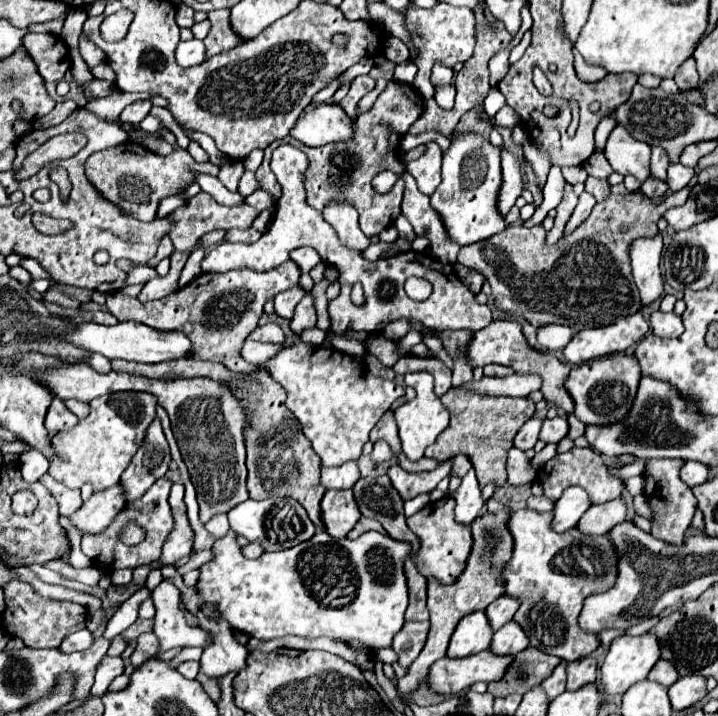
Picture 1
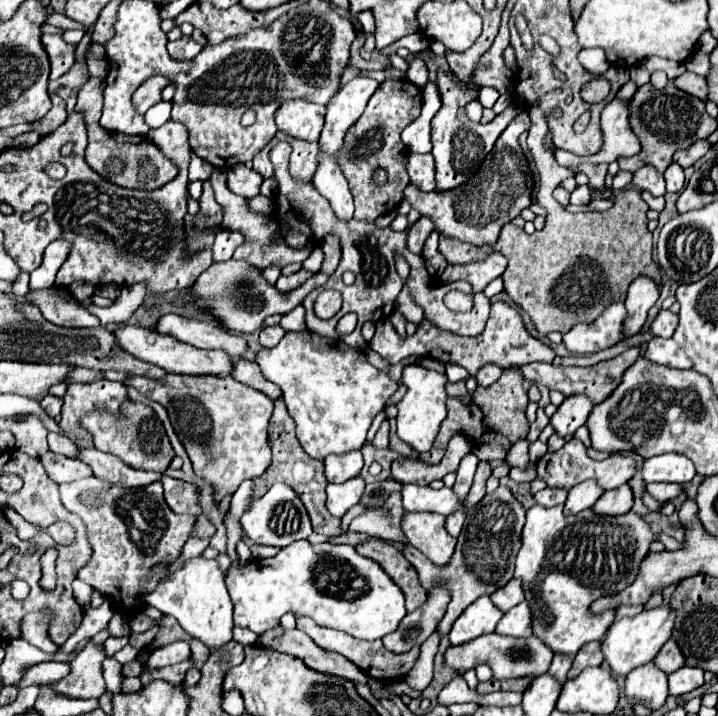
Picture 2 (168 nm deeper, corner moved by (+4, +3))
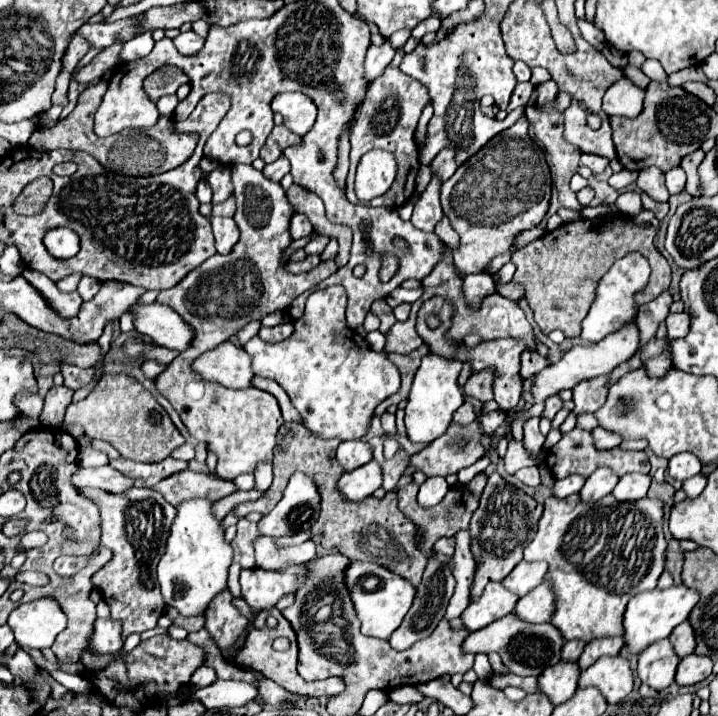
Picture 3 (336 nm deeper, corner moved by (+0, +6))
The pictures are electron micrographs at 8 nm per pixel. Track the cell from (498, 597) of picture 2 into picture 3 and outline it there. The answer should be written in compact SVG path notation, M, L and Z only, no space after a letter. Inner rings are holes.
M521 561L505 579L505 587L517 595L525 595L529 593L531 589L535 589L543 579L545 579L545 573L547 573L547 563L545 561L535 561L535 563L529 563L529 561Z

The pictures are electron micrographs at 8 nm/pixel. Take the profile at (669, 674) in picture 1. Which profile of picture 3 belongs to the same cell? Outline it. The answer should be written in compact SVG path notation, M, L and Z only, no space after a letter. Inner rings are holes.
M683 621L671 635L669 635L669 641L673 643L673 647L677 649L677 655L679 657L685 657L685 655L691 655L695 651L695 631L691 627L689 621Z

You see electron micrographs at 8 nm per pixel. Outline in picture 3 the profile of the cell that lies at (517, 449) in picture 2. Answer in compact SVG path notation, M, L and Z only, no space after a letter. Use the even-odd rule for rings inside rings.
M531 417L525 423L525 431L523 431L525 449L537 455L543 451L543 441L545 441L545 435L541 435L541 431L539 431L539 417Z

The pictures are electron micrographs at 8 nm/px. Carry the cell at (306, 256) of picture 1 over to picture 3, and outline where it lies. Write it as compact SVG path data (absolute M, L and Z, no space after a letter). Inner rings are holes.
M297 213L297 215L293 215L293 219L291 219L291 237L293 239L301 239L301 237L307 237L311 231L313 231L313 227L311 227L311 221L305 217L305 215L301 215L301 213Z

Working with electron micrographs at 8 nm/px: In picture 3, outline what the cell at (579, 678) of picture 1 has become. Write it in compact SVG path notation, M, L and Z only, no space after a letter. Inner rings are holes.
M601 637L601 639L593 639L585 645L585 651L583 655L579 657L579 667L581 669L587 669L591 667L599 657L603 655L619 655L621 649L623 649L625 641L623 637Z

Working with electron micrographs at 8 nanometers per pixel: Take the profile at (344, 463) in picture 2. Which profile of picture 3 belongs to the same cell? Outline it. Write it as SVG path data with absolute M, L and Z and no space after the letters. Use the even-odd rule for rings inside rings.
M363 439L343 441L337 449L337 459L345 467L345 471L353 471L353 469L357 469L373 459L373 449Z

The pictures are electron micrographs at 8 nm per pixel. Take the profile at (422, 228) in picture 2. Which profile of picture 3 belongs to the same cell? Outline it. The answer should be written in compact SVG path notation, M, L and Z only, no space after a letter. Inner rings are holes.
M431 175L431 183L421 193L421 197L419 197L419 201L415 203L415 209L413 209L411 223L417 229L433 231L435 223L439 223L439 219L443 217L443 211L441 211L441 205L439 205L439 191L441 191L441 181L435 175Z

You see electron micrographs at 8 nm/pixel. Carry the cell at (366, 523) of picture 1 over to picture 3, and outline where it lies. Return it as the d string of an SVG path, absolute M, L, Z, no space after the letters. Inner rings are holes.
M409 483L405 487L401 487L397 491L399 495L399 507L403 511L405 517L409 517L417 529L423 531L423 541L419 541L419 547L421 551L433 551L433 543L443 537L443 535L457 535L457 531L461 529L469 529L469 521L471 521L471 515L477 511L479 507L479 497L473 495L469 491L467 485L457 485L457 487L449 487L447 495L443 497L441 503L437 503L435 507L421 507L417 503L417 491L419 491L419 485L417 483Z

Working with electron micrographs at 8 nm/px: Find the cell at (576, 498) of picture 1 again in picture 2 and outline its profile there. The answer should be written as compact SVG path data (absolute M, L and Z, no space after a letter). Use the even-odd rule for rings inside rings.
M585 480L585 482L581 482L581 484L577 484L577 486L573 486L569 490L563 512L569 516L569 514L577 514L577 512L581 512L585 508L591 508L601 494L603 494L603 490L597 486L597 482Z

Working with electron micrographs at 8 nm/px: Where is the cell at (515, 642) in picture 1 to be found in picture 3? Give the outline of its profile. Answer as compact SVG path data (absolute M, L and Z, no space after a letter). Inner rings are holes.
M543 581L525 597L519 599L513 613L529 623L547 623L553 617L555 603L557 603L557 595L553 591L553 583Z

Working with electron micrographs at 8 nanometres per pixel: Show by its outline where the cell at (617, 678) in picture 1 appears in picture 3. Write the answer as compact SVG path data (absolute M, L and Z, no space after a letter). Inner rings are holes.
M671 585L667 589L653 589L653 591L645 591L645 593L637 593L625 611L625 647L629 651L629 655L639 655L645 647L649 647L649 643L655 643L659 639L665 639L671 635L671 631L683 623L691 609L697 605L699 601L699 593L681 585Z

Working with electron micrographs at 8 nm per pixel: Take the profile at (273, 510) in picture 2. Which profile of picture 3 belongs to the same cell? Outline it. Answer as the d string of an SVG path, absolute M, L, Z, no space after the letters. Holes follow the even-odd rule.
M295 473L289 479L283 499L267 513L257 525L263 535L283 537L301 531L309 531L321 511L321 495L313 479L303 473Z

